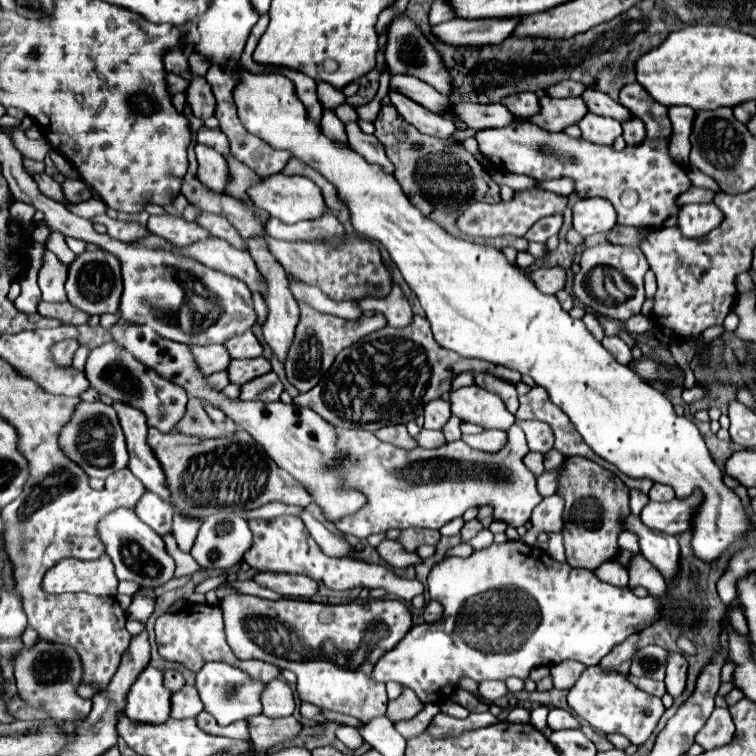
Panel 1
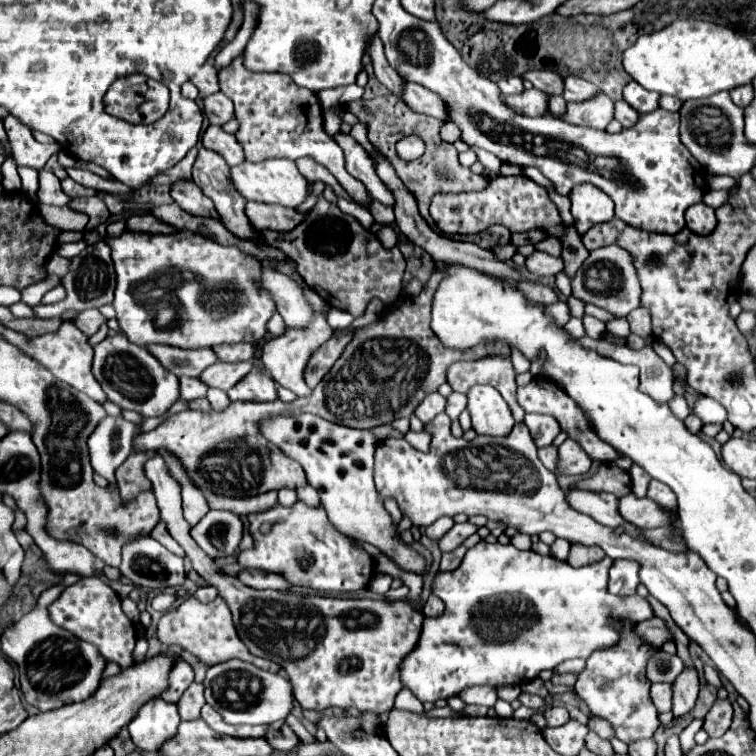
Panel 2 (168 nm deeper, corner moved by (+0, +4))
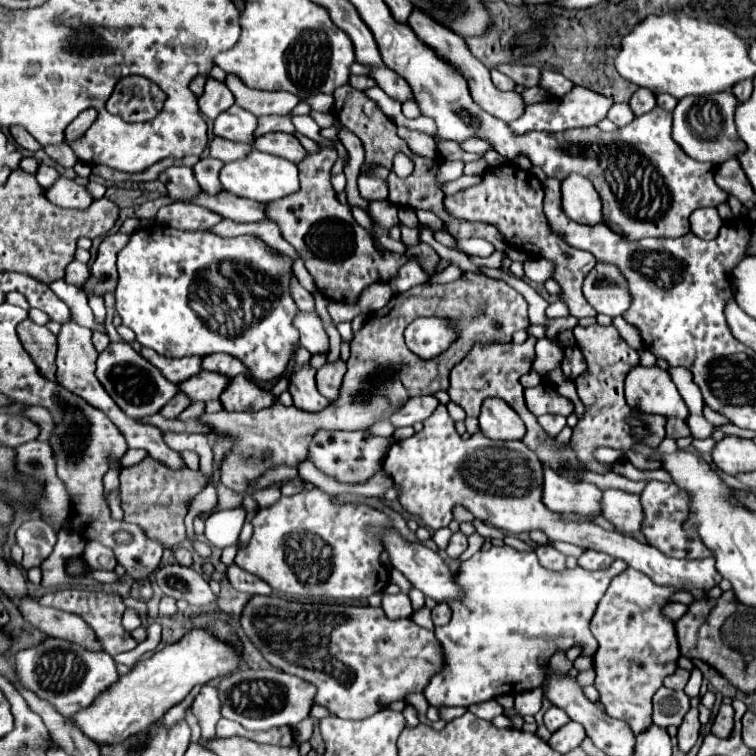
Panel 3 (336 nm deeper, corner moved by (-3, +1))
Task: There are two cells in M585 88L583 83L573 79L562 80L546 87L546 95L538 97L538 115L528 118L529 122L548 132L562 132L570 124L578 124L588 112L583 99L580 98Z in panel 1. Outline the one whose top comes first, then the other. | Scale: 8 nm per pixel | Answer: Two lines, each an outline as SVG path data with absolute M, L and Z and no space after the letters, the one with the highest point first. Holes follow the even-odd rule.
M573 79L562 80L560 83L552 84L546 87L544 92L552 98L564 99L570 97L580 97L586 86L583 83Z
M545 95L538 97L538 100L538 115L533 115L528 120L548 132L562 132L570 124L578 124L582 116L588 112L580 97L558 99Z

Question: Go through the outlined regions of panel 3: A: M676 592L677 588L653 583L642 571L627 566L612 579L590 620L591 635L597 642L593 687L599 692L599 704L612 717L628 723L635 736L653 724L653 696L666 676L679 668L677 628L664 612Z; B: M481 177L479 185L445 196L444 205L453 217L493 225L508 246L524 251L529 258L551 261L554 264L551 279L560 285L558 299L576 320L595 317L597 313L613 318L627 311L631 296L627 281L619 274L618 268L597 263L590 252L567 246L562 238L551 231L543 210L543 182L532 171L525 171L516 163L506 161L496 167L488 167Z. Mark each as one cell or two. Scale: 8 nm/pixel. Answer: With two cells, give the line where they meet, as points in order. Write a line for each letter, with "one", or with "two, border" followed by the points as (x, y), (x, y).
A: one
B: two, border (597, 263), (582, 282), (583, 297), (597, 312)

